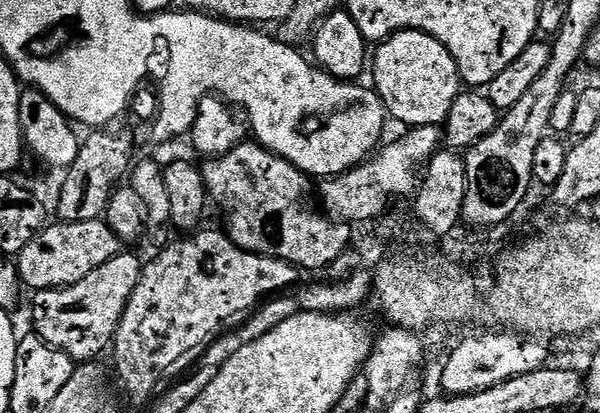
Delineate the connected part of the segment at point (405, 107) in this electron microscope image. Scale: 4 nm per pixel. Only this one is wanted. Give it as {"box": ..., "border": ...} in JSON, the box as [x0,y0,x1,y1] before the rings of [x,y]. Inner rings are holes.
{"box":[371,29,463,127],"border":[[[404,29],[376,46],[377,54],[371,57],[371,73],[377,94],[385,104],[390,118],[402,121],[405,127],[418,125],[444,126],[451,111],[451,103],[463,91],[463,82],[455,67],[455,59],[431,35],[414,29]]]}

